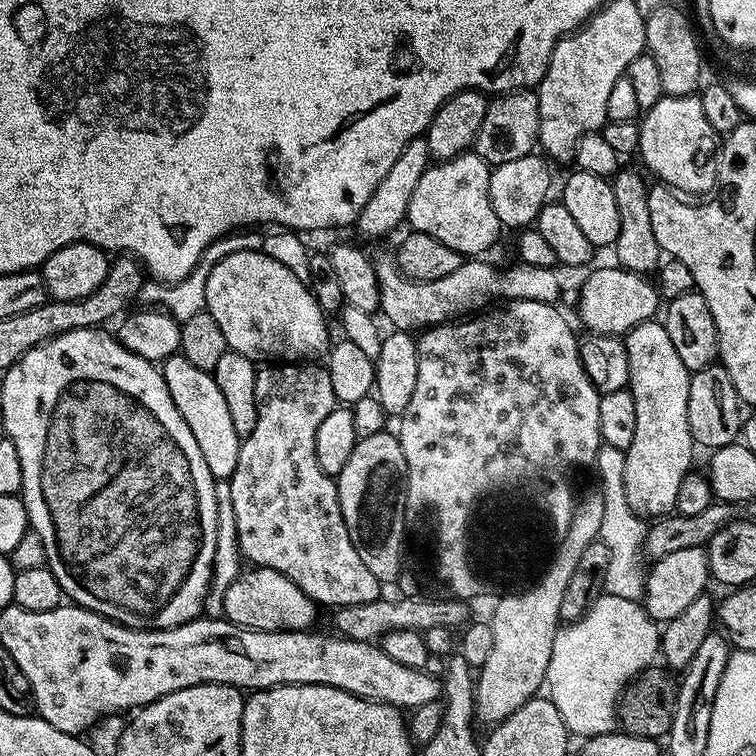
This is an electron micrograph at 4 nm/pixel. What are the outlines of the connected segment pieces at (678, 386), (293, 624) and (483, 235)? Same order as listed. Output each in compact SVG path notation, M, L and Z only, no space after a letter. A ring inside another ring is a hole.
M655 319L634 326L623 337L630 358L628 388L637 407L638 427L634 442L625 451L625 494L637 516L659 518L675 509L678 486L693 467L692 435L684 421L684 403L690 394L690 373L670 343L663 323Z
M249 567L241 571L224 595L224 619L231 624L267 632L302 632L313 627L318 605L284 572L273 568Z
M472 150L449 160L433 163L422 174L422 178L418 178L418 186L414 186L414 195L410 197L406 220L409 225L412 223L410 225L411 231L425 232L430 234L430 238L438 238L438 242L446 242L446 246L450 246L450 250L459 252L464 258L479 257L484 254L480 252L494 247L496 239L502 232L502 225L490 200L488 187L490 186L492 171L493 169L489 164Z

